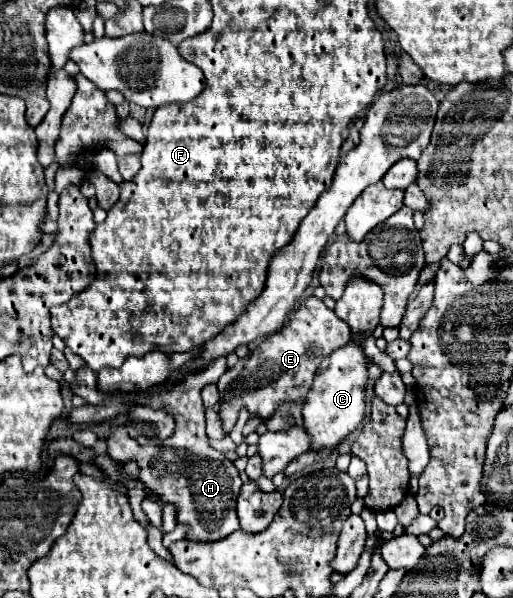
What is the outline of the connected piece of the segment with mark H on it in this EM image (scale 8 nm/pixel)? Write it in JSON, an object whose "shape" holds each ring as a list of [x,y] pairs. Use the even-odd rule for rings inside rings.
{"shape":[[[220,356],[202,370],[176,368],[168,382],[152,386],[144,392],[128,392],[128,398],[132,396],[134,402],[150,408],[162,408],[176,420],[176,432],[172,438],[164,440],[164,444],[138,446],[136,440],[128,436],[124,426],[116,426],[110,438],[106,438],[106,454],[116,462],[136,460],[140,466],[140,478],[144,486],[148,490],[154,490],[162,498],[162,502],[176,504],[178,522],[190,526],[188,540],[196,542],[220,540],[240,528],[236,518],[236,496],[240,492],[242,480],[238,476],[236,466],[230,460],[226,460],[224,454],[212,450],[212,446],[208,444],[206,414],[200,398],[200,390],[206,384],[216,384],[218,378],[226,372],[226,368],[226,358]],[[194,456],[200,456],[200,460],[192,460]]]}

